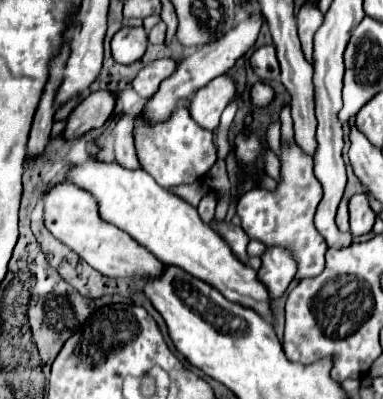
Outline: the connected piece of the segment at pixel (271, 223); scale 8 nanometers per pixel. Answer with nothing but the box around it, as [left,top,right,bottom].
[237,142,327,282]

